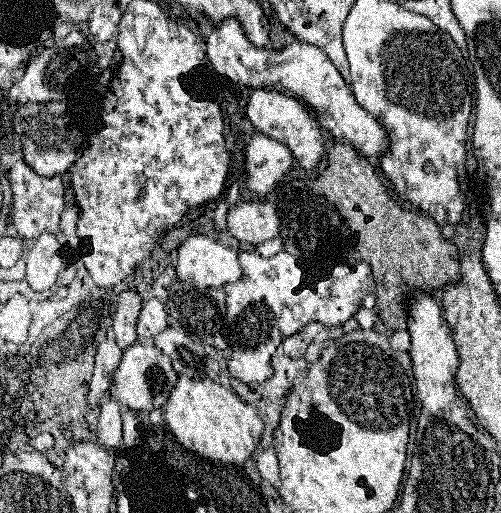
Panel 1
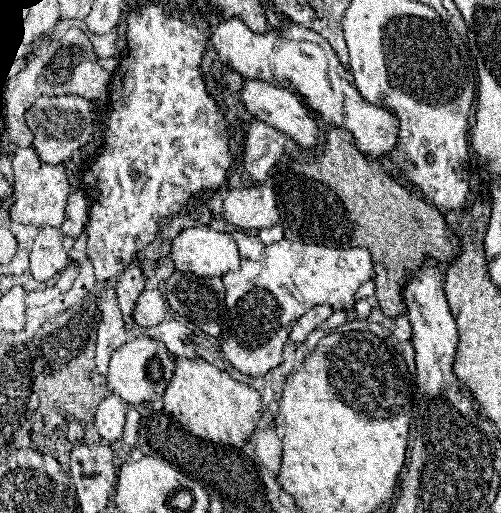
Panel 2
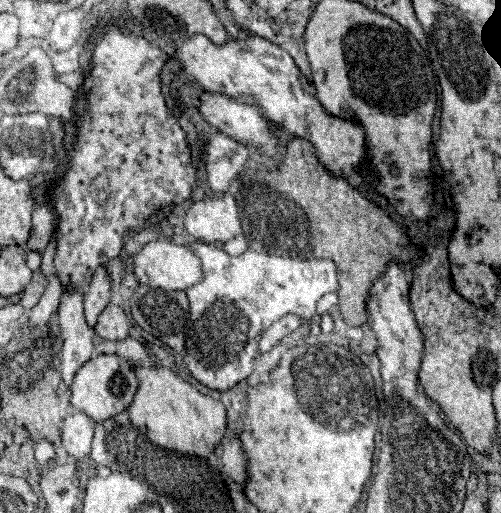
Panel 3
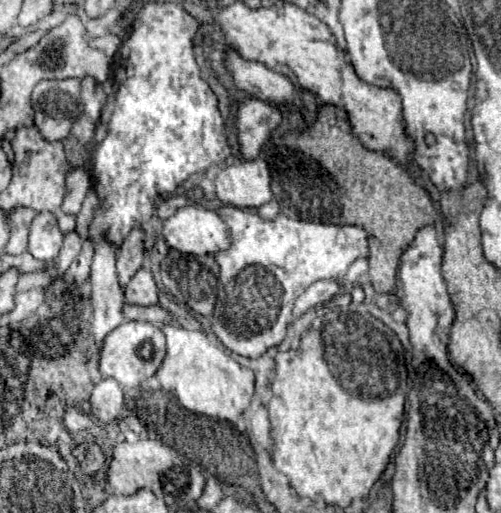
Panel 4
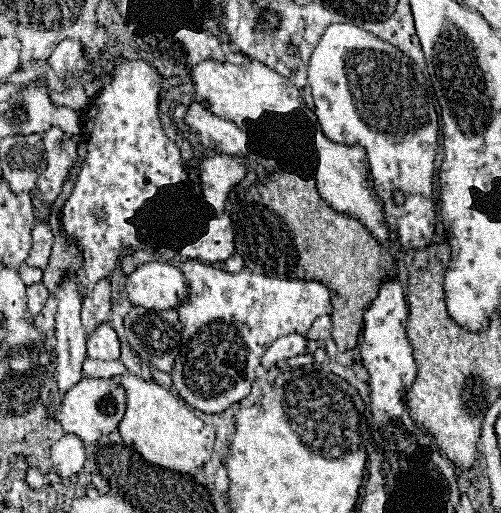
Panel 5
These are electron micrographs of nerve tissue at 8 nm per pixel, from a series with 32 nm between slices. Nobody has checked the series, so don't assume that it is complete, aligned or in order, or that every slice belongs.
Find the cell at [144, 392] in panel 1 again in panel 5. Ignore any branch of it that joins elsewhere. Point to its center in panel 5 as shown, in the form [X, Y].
[95, 408]

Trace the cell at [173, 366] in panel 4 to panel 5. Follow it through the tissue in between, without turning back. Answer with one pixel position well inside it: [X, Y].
[163, 431]

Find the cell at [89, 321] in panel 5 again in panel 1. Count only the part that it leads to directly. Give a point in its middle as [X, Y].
[124, 332]

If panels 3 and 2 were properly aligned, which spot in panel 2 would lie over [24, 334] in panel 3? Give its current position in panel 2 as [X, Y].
[57, 317]

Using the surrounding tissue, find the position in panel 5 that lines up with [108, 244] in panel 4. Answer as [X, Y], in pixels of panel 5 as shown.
[73, 299]

